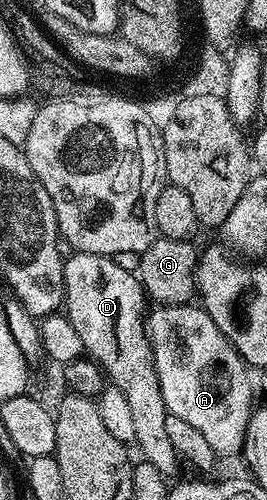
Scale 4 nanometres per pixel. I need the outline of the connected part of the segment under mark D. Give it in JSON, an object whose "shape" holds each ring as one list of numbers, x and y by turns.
{"shape":[[71,252,62,263,62,295,64,298,64,312,66,318,76,327,76,335,80,335,84,343,86,353,112,380,113,388,124,391,128,399,128,407,131,408,132,419,135,425,134,441,138,445,142,454,141,458,146,460,165,477,180,467,175,448,169,442,166,419,168,412,161,397,161,391,157,382,153,367,153,353,150,350,149,339,146,335,146,323,144,320,144,310,148,305,148,298,142,291,142,284,138,281,133,272,130,273,113,257,96,255,95,253]]}

